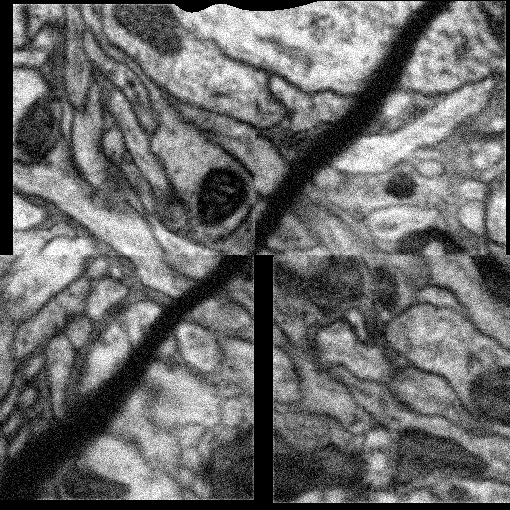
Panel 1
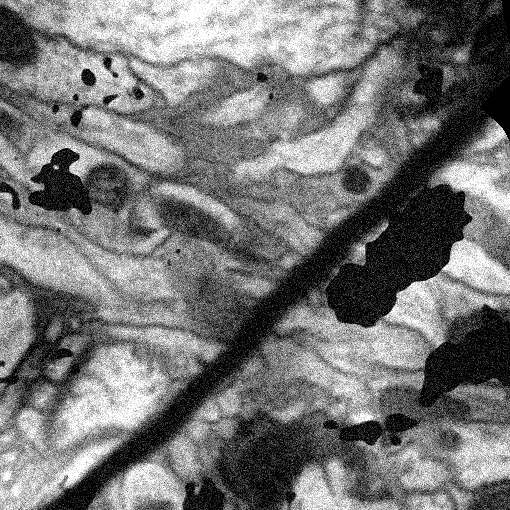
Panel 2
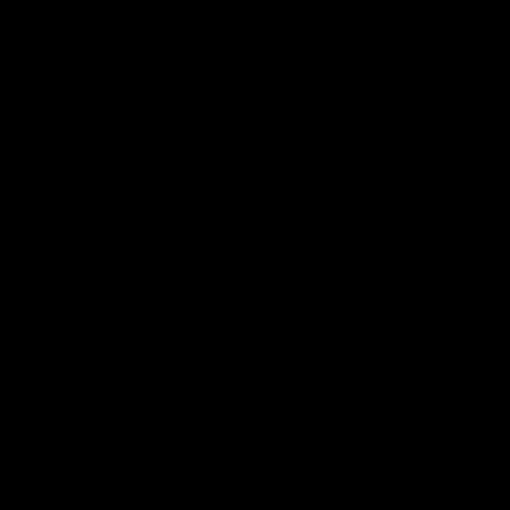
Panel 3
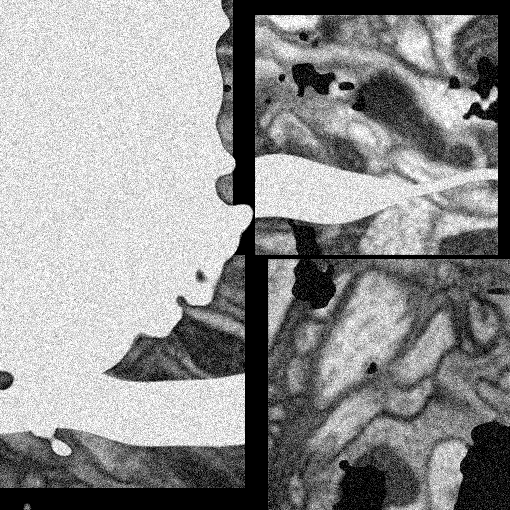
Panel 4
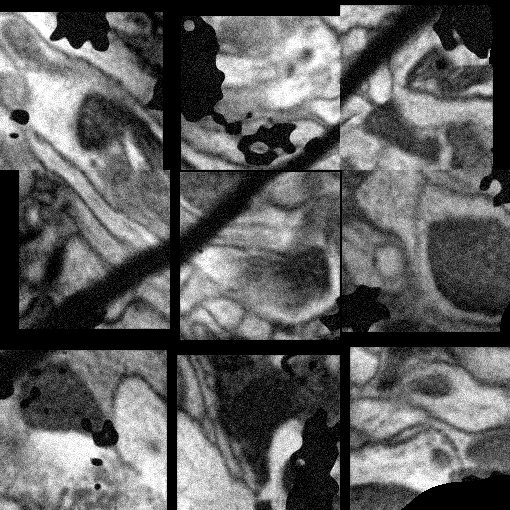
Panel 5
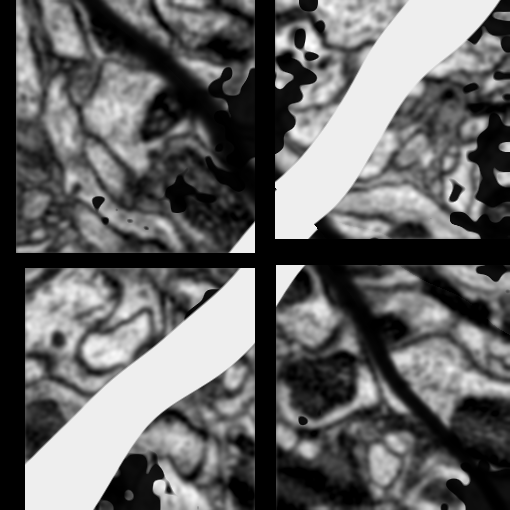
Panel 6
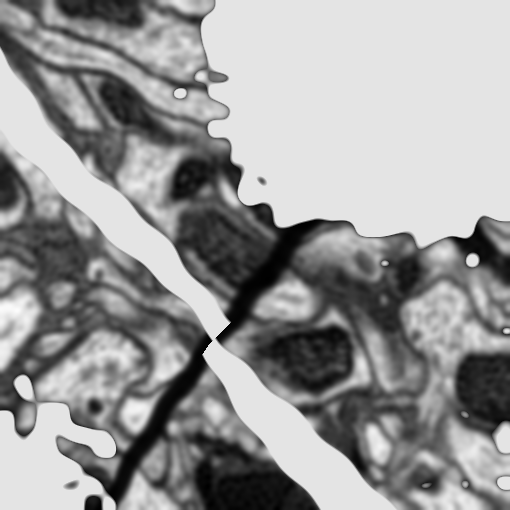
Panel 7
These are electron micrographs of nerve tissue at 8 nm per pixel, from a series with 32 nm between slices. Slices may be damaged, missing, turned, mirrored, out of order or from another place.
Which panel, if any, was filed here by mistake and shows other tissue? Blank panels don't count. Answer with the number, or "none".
none

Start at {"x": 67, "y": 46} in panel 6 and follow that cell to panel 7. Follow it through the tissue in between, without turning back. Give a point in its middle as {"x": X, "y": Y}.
{"x": 64, "y": 90}

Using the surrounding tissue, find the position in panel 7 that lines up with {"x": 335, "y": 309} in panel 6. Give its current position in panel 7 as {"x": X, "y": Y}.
{"x": 317, "y": 289}

